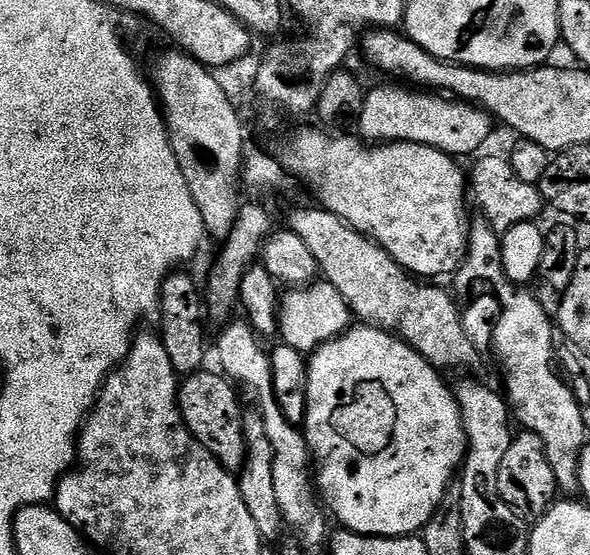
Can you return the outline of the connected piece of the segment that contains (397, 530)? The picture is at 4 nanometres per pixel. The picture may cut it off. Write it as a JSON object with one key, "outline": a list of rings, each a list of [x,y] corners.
{"outline":[[[350,327],[348,332],[332,337],[312,353],[307,363],[307,414],[303,431],[319,469],[315,484],[324,507],[337,515],[341,523],[338,525],[361,536],[420,533],[465,463],[465,427],[454,389],[445,385],[441,377],[444,375],[412,346],[384,328]]]}

